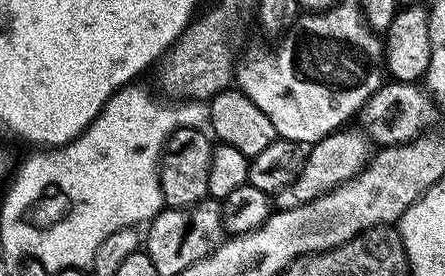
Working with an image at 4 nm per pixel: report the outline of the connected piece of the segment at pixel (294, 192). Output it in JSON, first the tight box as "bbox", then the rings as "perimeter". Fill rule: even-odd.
{"bbox":[272,129,372,210],"perimeter":[[[350,129],[334,131],[309,148],[300,173],[290,184],[273,196],[272,203],[277,210],[296,209],[296,205],[311,203],[313,199],[319,199],[321,195],[328,194],[332,189],[356,177],[365,169],[372,158],[371,140],[361,130],[346,130]]]}

